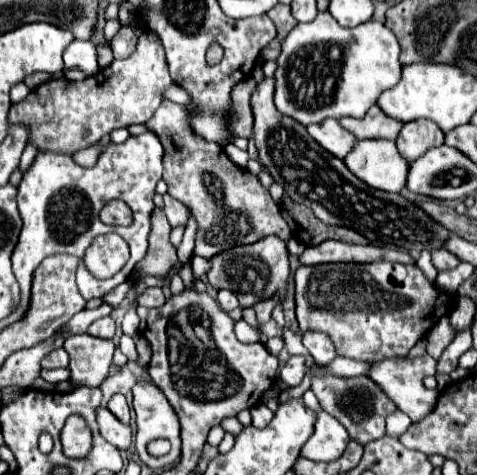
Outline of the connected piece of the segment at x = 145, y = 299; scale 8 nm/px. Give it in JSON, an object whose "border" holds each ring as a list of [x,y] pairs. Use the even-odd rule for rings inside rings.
{"border":[[[148,287],[142,295],[138,295],[138,305],[144,305],[144,307],[160,307],[164,305],[164,293],[160,287]]]}

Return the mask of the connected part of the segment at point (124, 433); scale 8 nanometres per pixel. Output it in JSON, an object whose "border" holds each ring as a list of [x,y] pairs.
{"border":[[[100,407],[100,409],[96,409],[96,419],[98,419],[98,429],[100,429],[100,435],[108,441],[108,443],[112,443],[112,445],[116,445],[120,451],[126,451],[128,447],[130,447],[130,443],[132,443],[132,435],[130,435],[130,427],[128,425],[122,425],[108,409],[104,409],[104,407]]]}

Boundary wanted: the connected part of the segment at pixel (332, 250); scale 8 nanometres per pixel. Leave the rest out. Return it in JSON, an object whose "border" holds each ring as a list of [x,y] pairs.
{"border":[[[324,241],[322,245],[306,247],[300,257],[302,265],[320,265],[320,263],[372,263],[386,259],[392,263],[412,265],[414,259],[406,251],[394,251],[376,245],[350,245],[342,241]]]}

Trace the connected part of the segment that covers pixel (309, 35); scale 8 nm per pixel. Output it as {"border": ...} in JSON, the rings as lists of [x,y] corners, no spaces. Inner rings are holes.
{"border":[[[320,11],[314,21],[298,23],[288,37],[282,41],[282,53],[276,59],[276,93],[274,103],[276,109],[300,125],[320,123],[328,117],[364,117],[364,113],[376,103],[382,91],[392,89],[400,81],[402,65],[398,61],[400,45],[396,35],[378,21],[366,21],[354,29],[340,27],[336,19],[328,11]],[[302,51],[302,93],[296,87],[290,87],[290,61],[292,57],[300,57]]]}

